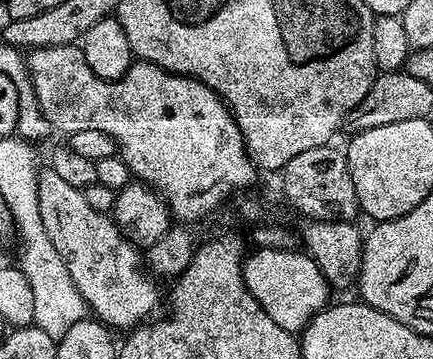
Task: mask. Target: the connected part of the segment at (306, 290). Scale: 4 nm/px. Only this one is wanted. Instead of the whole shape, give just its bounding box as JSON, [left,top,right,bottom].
[243,247,331,334]

